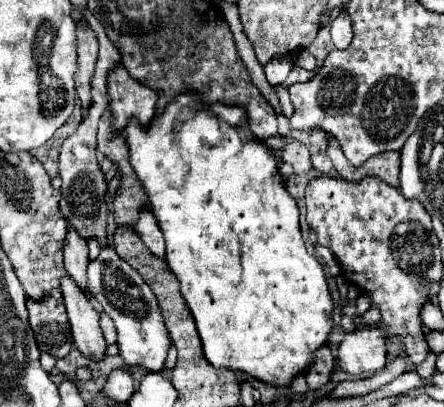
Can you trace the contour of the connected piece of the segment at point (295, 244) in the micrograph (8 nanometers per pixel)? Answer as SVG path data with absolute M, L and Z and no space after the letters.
M182 93L182 97L176 97L166 107L166 113L162 113L162 117L152 119L150 129L142 129L136 121L130 121L130 125L126 127L126 143L130 149L130 163L138 179L142 181L146 197L150 201L150 211L158 219L158 225L164 233L166 263L170 271L176 275L176 279L180 281L182 295L194 315L208 363L216 369L242 371L274 387L288 387L296 375L306 373L314 365L316 349L326 345L334 325L332 323L334 303L322 265L306 251L298 225L298 207L278 175L278 163L274 153L264 143L254 141L254 137L250 137L250 131L246 129L246 113L242 113L242 109L226 109L226 105L202 105L198 97L190 97L190 93Z

